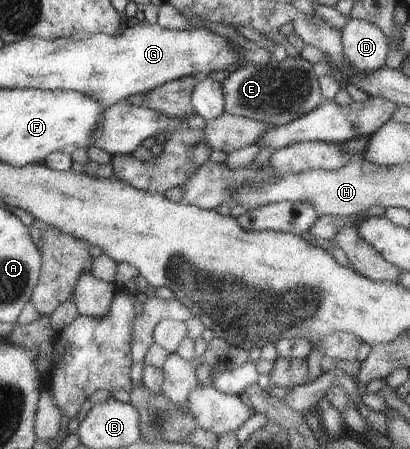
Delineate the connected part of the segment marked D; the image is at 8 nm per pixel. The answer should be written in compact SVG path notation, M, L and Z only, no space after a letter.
M361 19L348 20L342 28L341 43L346 66L354 74L374 74L384 68L391 51L381 28Z

